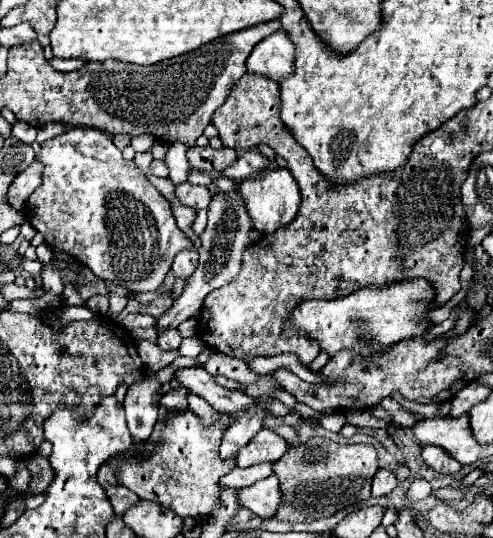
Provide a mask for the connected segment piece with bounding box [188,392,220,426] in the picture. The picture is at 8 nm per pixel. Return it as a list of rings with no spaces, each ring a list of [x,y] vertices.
[[[188,392],[188,410],[192,410],[200,418],[200,422],[206,426],[220,420],[220,414],[216,410],[212,410],[200,396],[196,396],[192,392]]]

